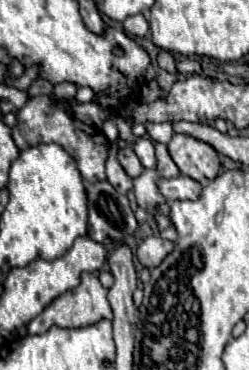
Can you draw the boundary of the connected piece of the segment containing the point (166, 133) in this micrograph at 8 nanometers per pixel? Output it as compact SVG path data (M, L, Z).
M164 122L164 124L152 124L152 128L150 128L150 138L154 140L154 142L168 142L170 138L172 138L172 126L168 124L168 122Z

